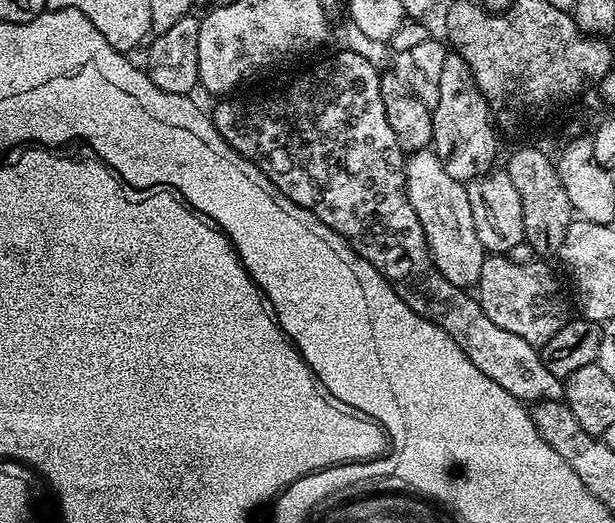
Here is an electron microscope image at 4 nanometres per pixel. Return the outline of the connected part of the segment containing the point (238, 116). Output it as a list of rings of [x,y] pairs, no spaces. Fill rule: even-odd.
[[[348,49],[345,53],[336,53],[333,57],[318,62],[313,69],[306,70],[297,81],[290,82],[281,93],[276,93],[273,97],[256,97],[253,101],[217,100],[220,102],[217,103],[216,110],[211,110],[210,116],[213,123],[216,124],[216,130],[222,135],[222,139],[226,139],[226,143],[230,143],[230,147],[234,147],[234,151],[238,151],[240,156],[245,157],[247,161],[253,161],[257,169],[261,169],[267,177],[271,177],[278,187],[278,191],[282,191],[282,195],[286,195],[291,201],[302,206],[303,209],[308,209],[319,221],[326,223],[326,227],[330,227],[338,235],[342,235],[352,250],[358,255],[362,255],[362,259],[369,261],[392,284],[401,299],[414,312],[430,319],[430,323],[442,327],[442,331],[446,331],[446,335],[450,335],[450,339],[454,339],[454,343],[458,343],[458,347],[462,347],[462,351],[466,351],[466,359],[470,359],[470,363],[474,363],[474,367],[478,367],[478,371],[482,371],[482,375],[486,375],[486,379],[494,379],[494,383],[498,383],[498,387],[510,391],[510,395],[514,395],[519,401],[525,403],[561,400],[564,396],[564,382],[561,378],[550,375],[550,371],[546,371],[546,363],[542,363],[540,358],[540,349],[526,343],[526,339],[518,339],[518,335],[496,326],[491,319],[486,319],[486,315],[480,309],[479,300],[473,294],[471,297],[471,292],[468,289],[460,289],[454,283],[450,283],[446,279],[446,275],[442,275],[442,271],[438,271],[432,253],[428,250],[428,240],[422,231],[422,223],[418,223],[418,215],[414,215],[414,207],[410,207],[410,199],[406,192],[408,181],[404,178],[406,154],[400,148],[398,139],[394,139],[394,131],[390,127],[390,122],[386,120],[386,107],[382,107],[380,75],[381,70],[376,69],[375,63],[370,58],[363,57],[362,54]]]

